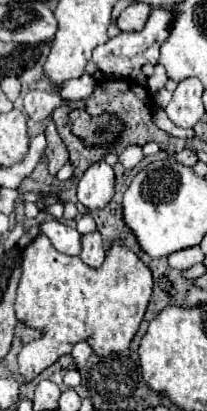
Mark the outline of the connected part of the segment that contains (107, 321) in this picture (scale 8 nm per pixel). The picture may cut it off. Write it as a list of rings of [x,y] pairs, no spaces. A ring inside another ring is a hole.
[[[38,235],[22,251],[22,277],[18,285],[18,297],[16,297],[16,317],[24,321],[28,327],[44,331],[44,335],[40,341],[32,341],[22,347],[18,355],[22,377],[26,381],[34,379],[54,361],[58,361],[62,355],[70,353],[78,341],[88,341],[96,355],[126,351],[142,323],[150,295],[152,295],[152,273],[128,247],[122,247],[118,243],[112,245],[104,265],[100,269],[90,269],[80,257],[70,257],[56,251],[46,235]]]

